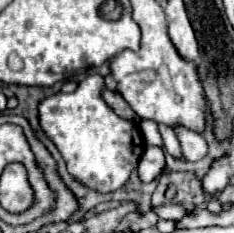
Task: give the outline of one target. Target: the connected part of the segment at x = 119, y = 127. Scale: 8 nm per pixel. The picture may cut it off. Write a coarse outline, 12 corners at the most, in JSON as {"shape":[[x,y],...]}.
{"shape":[[104,78],[38,104],[44,134],[86,188],[120,190],[144,140],[102,100]]}

